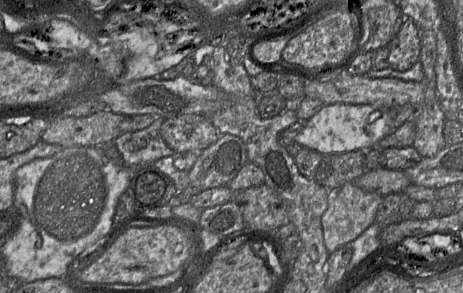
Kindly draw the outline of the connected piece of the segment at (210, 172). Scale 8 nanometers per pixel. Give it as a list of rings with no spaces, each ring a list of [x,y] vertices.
[[[231,134],[220,135],[216,142],[200,152],[193,167],[188,171],[190,185],[200,190],[227,186],[247,162],[247,148],[244,141]]]

